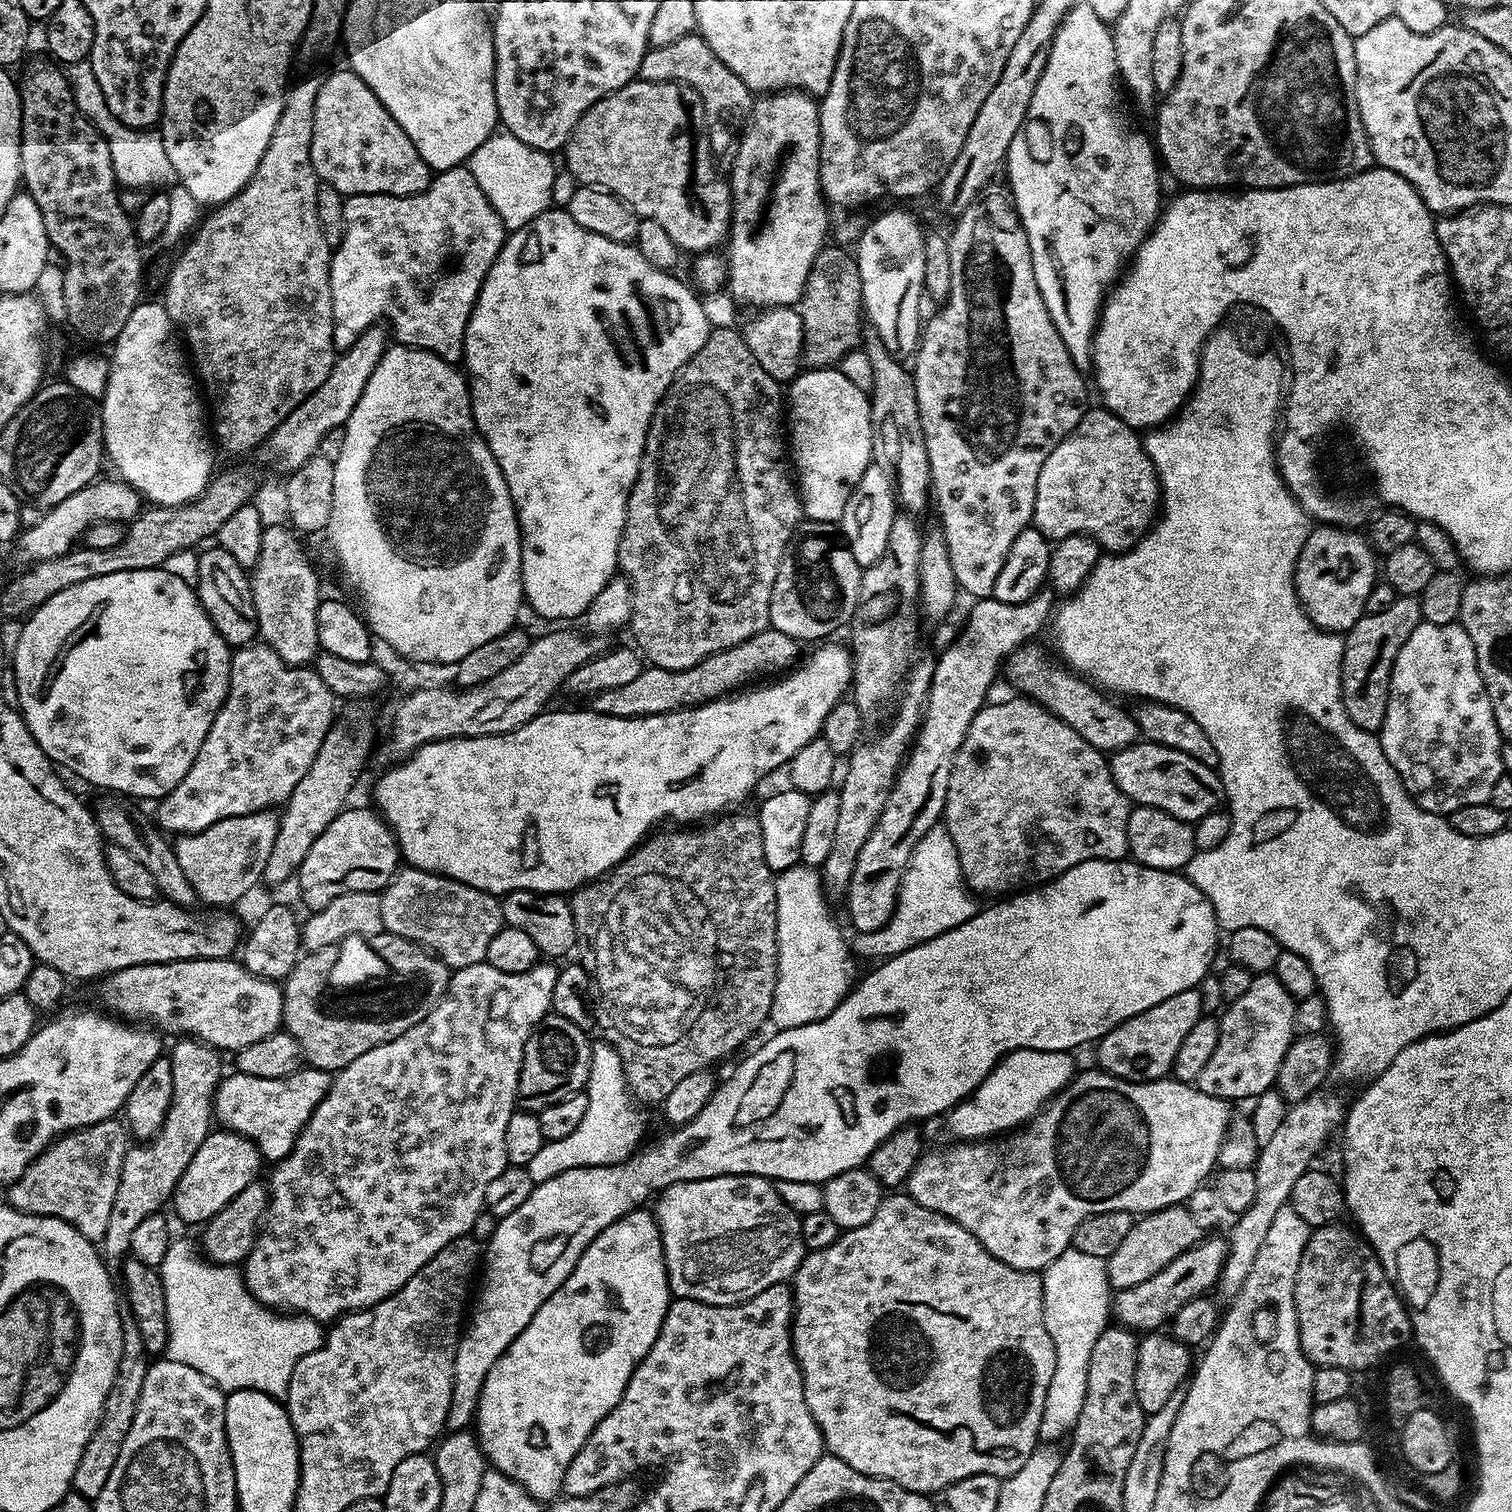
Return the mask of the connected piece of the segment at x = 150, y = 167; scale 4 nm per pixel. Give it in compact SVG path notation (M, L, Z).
M88 60L71 65L67 69L66 75L68 83L72 85L72 91L76 93L77 106L84 111L85 116L104 133L105 138L108 140L117 185L123 186L125 189L128 187L152 190L157 186L168 186L164 184L173 183L176 180L176 171L174 166L170 166L170 157L166 155L164 139L152 130L127 128L108 109L106 98L98 86L98 78L94 78L94 70Z

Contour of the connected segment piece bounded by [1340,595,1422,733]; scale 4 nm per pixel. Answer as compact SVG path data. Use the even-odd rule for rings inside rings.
M1397 595L1396 601L1378 614L1365 614L1344 636L1344 653L1340 667L1340 693L1346 714L1354 726L1379 733L1386 718L1392 667L1406 638L1421 624L1419 596Z

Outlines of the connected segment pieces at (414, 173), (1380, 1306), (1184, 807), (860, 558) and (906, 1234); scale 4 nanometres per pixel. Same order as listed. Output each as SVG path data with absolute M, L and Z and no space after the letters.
M344 66L321 79L318 98L314 98L310 158L317 177L346 198L413 196L426 190L434 175L414 142L406 138L406 130L378 102L374 90Z
M1344 1222L1312 1229L1294 1278L1294 1302L1302 1354L1306 1354L1308 1361L1316 1368L1338 1366L1359 1374L1374 1367L1383 1356L1390 1355L1407 1340L1409 1343L1412 1336L1412 1320L1395 1283L1385 1272L1372 1245L1355 1227L1347 1228Z
M1137 742L1111 753L1112 781L1133 805L1154 806L1174 814L1174 818L1195 822L1217 811L1225 803L1224 783L1216 768L1198 762L1182 750L1151 742Z
M869 464L862 478L858 478L850 494L850 502L846 502L846 510L838 521L843 543L847 544L850 554L854 554L854 562L858 562L861 570L869 568L874 562L878 562L878 558L882 558L882 553L886 551L886 541L890 539L890 526L894 526L897 515L898 505L892 480L886 478L877 464Z
M900 1194L885 1195L878 1206L877 1212L874 1214L874 1218L870 1218L870 1222L866 1222L866 1226L858 1226L857 1228L841 1231L834 1244L826 1246L826 1250L808 1252L802 1263L798 1266L796 1275L790 1281L793 1306L791 1327L792 1353L796 1356L796 1361L802 1374L806 1406L810 1406L810 1414L814 1418L814 1422L820 1427L825 1449L831 1455L836 1456L842 1462L846 1462L846 1466L854 1466L854 1470L858 1470L862 1474L877 1476L879 1480L889 1480L911 1492L923 1492L925 1494L936 1492L936 1494L940 1494L954 1482L958 1482L962 1478L970 1478L974 1474L990 1474L991 1476L999 1476L1001 1478L1013 1476L1018 1470L1022 1470L1026 1458L1030 1458L1030 1454L1038 1446L1038 1441L1040 1440L1039 1424L1042 1422L1047 1391L1050 1387L1050 1380L1053 1377L1055 1368L1054 1343L1052 1343L1050 1334L1047 1333L1046 1326L1044 1325L1043 1282L1041 1277L1034 1272L1023 1272L1017 1268L1006 1266L1006 1262L996 1260L991 1256L982 1246L982 1242L978 1242L978 1238L974 1238L974 1234L970 1234L970 1230L958 1226L958 1222L954 1222L934 1210L926 1210L926 1206L914 1202L912 1197L907 1194L896 1195Z

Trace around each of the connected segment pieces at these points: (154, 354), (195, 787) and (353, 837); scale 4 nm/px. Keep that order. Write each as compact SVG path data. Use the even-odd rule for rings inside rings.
M163 303L137 304L134 314L130 314L130 322L122 326L122 334L118 334L112 350L108 365L108 385L102 397L104 451L107 459L110 464L112 460L113 466L120 471L117 472L119 479L136 489L145 501L153 505L177 508L180 504L190 504L200 499L214 475L214 444L206 427L206 408L200 405L201 393L193 369L182 351L181 341Z
M263 642L235 649L230 659L228 693L214 718L214 726L210 726L210 734L206 734L190 770L186 770L186 778L155 805L155 823L165 833L189 836L214 826L222 818L279 809L294 794L294 786L302 782L306 770L314 766L326 734L334 727L338 697L311 667L288 664Z
M345 807L344 811L322 830L320 837L310 846L310 854L302 862L298 873L300 880L300 896L308 910L325 908L334 902L334 898L342 898L342 894L354 894L355 892L380 892L387 888L402 864L400 847L396 845L396 835L388 827L388 823L379 811L368 808Z

